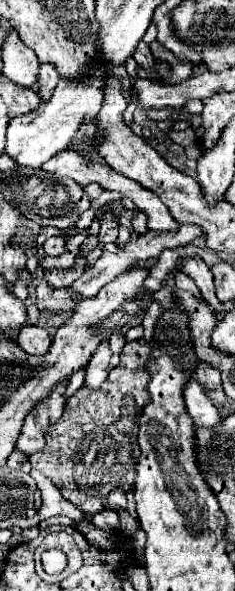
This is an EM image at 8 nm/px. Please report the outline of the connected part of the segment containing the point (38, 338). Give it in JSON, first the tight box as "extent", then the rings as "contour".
{"extent":[17,325,51,355],"contour":[[[29,325],[19,331],[17,343],[31,355],[45,355],[51,347],[51,335],[47,329],[39,325]]]}

